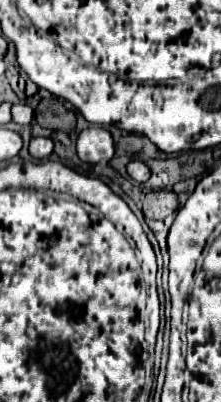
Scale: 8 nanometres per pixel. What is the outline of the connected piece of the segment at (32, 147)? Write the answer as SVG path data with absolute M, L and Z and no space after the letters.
M33 138L29 144L29 154L37 160L51 156L51 152L53 152L53 140L51 138Z

